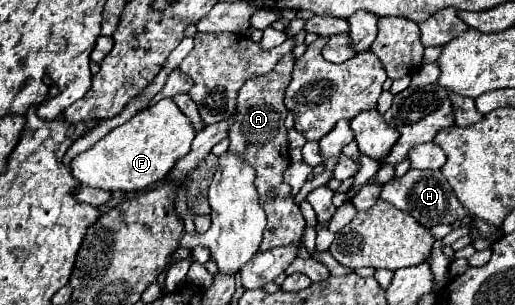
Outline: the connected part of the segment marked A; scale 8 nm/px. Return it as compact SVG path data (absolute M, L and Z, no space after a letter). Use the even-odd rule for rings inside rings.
M285 54L277 66L263 76L249 78L237 96L237 118L233 126L229 126L229 152L237 152L245 158L247 164L251 164L257 170L255 186L259 192L259 200L263 210L267 212L267 228L263 232L261 250L287 246L291 242L301 240L305 218L299 210L299 206L293 202L291 186L283 182L283 174L289 168L289 142L287 142L287 128L285 128L285 116L287 108L283 104L285 88L291 82L295 58L293 54Z

